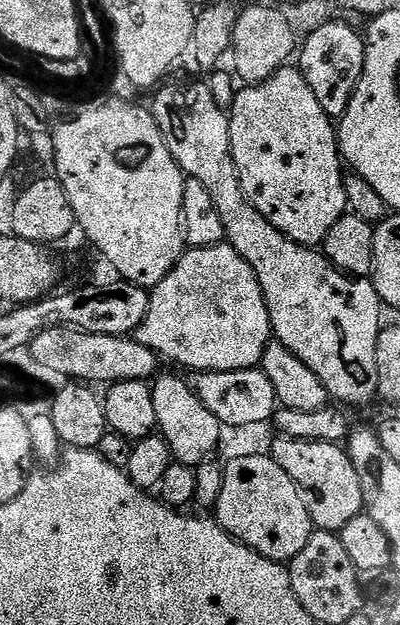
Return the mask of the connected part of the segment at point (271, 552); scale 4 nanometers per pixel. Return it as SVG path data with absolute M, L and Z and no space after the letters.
M267 453L244 454L226 462L214 517L230 536L281 564L291 563L292 558L306 548L306 540L310 540L314 533L310 512L302 500L300 489Z

